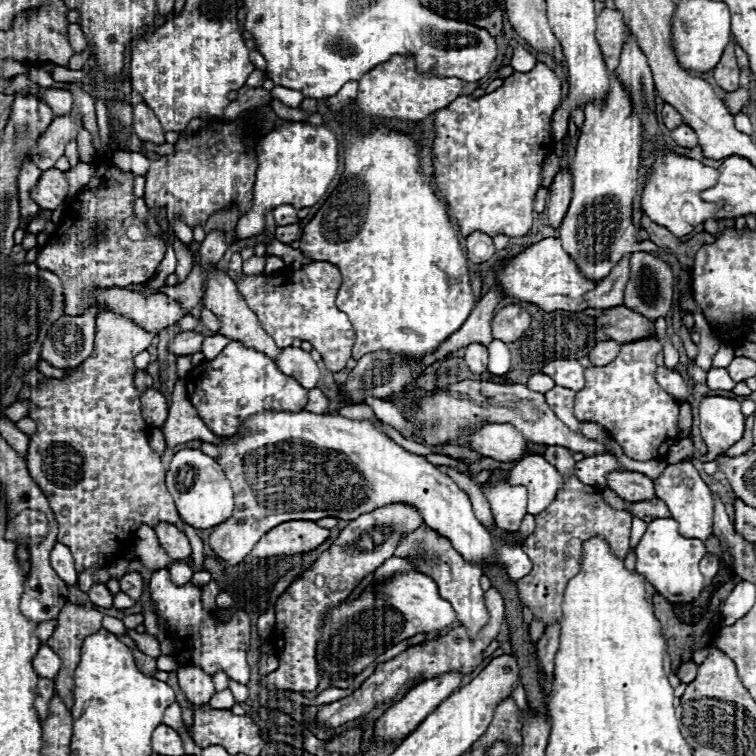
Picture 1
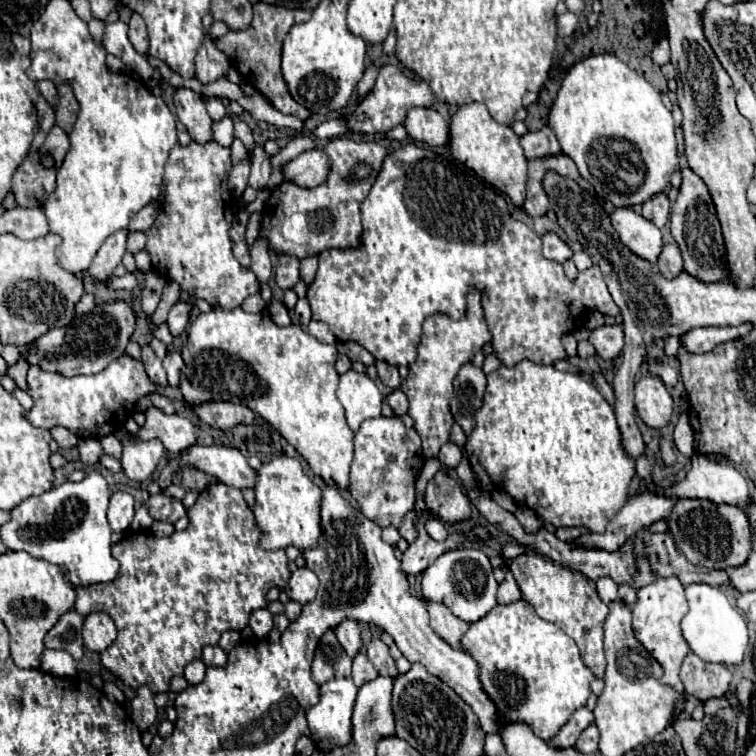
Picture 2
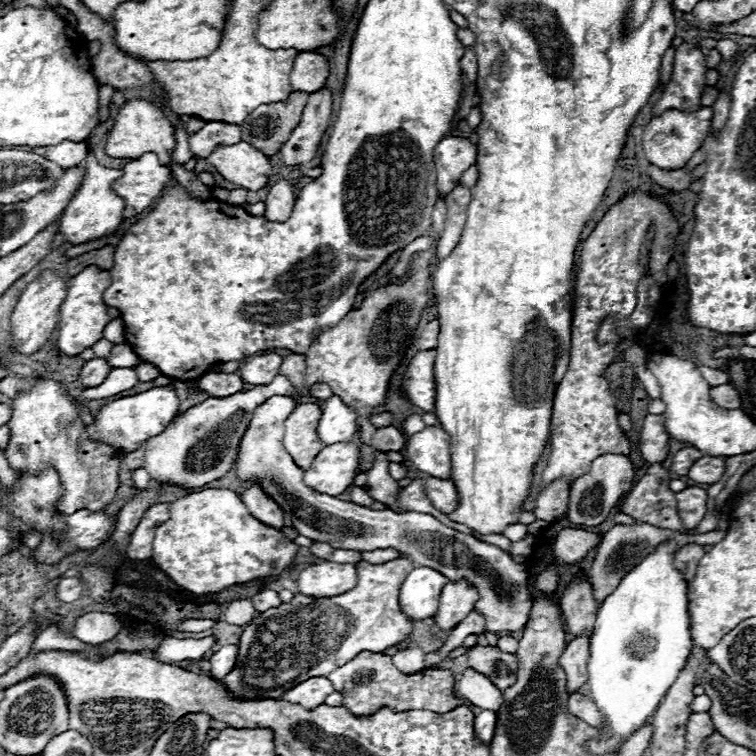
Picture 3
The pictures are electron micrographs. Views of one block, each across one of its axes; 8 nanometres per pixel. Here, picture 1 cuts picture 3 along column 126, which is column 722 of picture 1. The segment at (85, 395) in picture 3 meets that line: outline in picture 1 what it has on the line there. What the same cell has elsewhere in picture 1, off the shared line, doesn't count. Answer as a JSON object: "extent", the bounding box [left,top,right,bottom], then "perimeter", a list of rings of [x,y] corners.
{"extent":[708,368,736,390],"perimeter":[[[710,368],[708,386],[712,390],[732,390],[736,384],[732,382],[732,378],[728,376],[728,372],[724,368]]]}

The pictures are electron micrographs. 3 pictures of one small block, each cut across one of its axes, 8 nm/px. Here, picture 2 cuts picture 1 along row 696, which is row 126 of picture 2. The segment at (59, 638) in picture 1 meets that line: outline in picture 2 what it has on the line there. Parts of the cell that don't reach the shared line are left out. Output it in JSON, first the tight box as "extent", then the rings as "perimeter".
{"extent":[56,82,78,134],"perimeter":[[[68,82],[58,84],[58,96],[60,96],[60,100],[56,106],[56,124],[66,134],[70,134],[72,126],[76,122],[76,116],[78,116],[78,102],[76,102],[76,96],[74,96],[72,86]]]}

